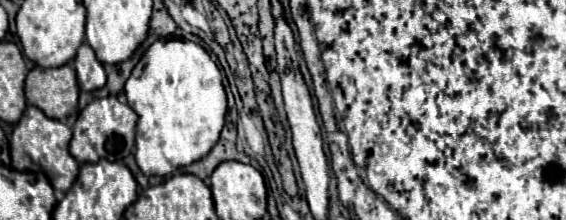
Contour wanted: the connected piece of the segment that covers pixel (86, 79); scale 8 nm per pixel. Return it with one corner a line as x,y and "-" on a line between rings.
84,41
72,61
76,75
78,75
78,85
82,91
94,91
102,89
106,85
106,73
102,63
96,59
92,47

